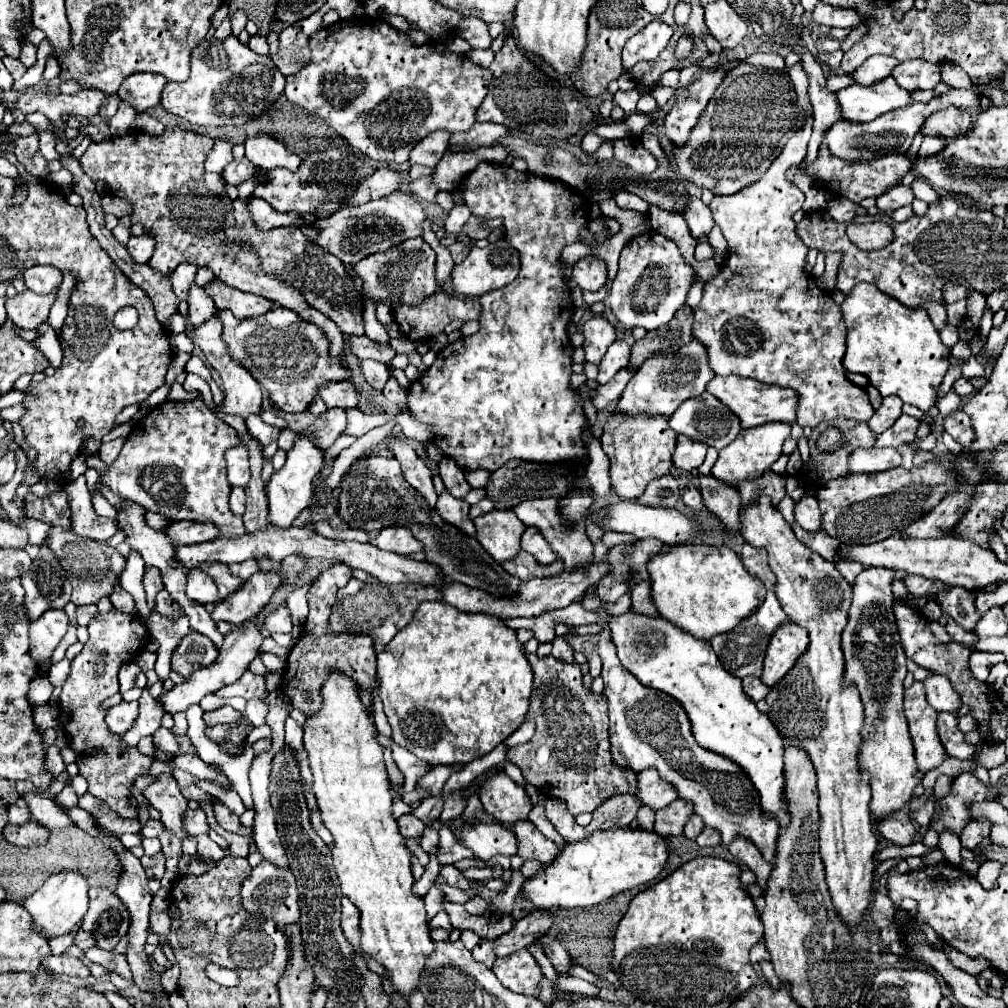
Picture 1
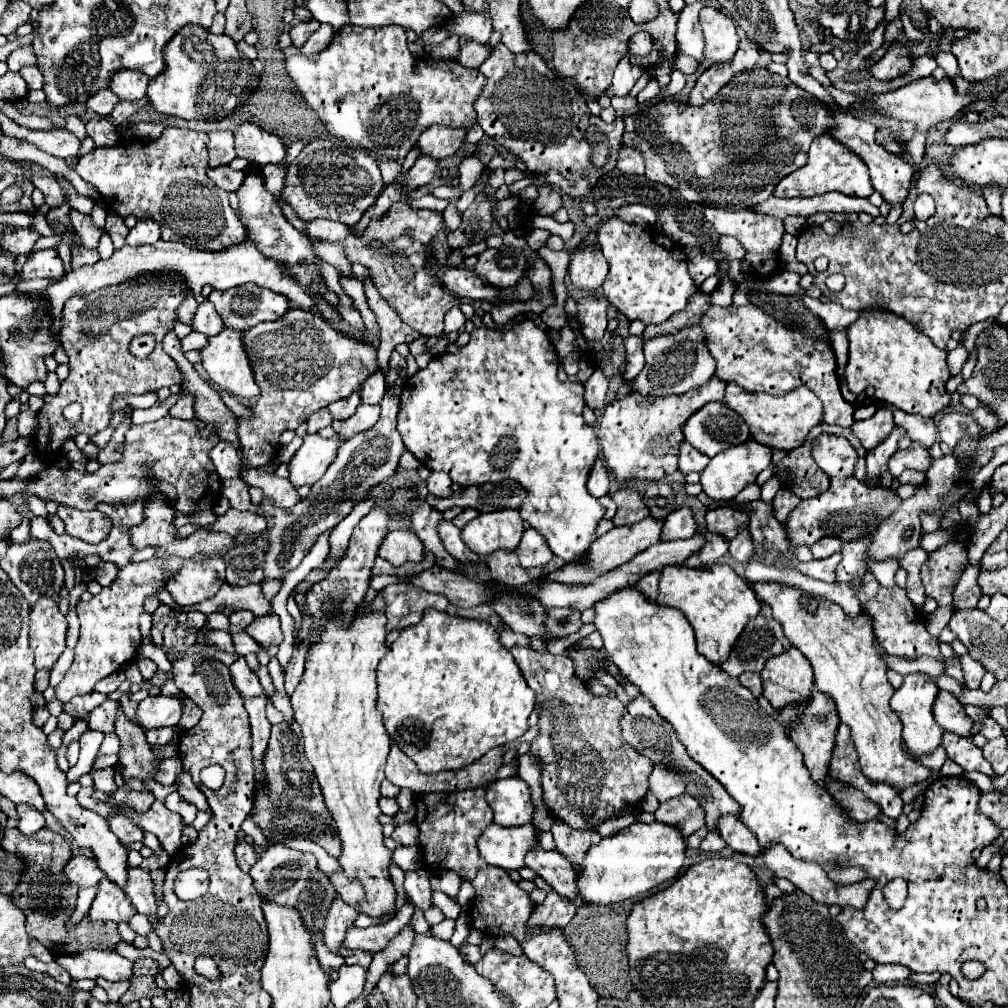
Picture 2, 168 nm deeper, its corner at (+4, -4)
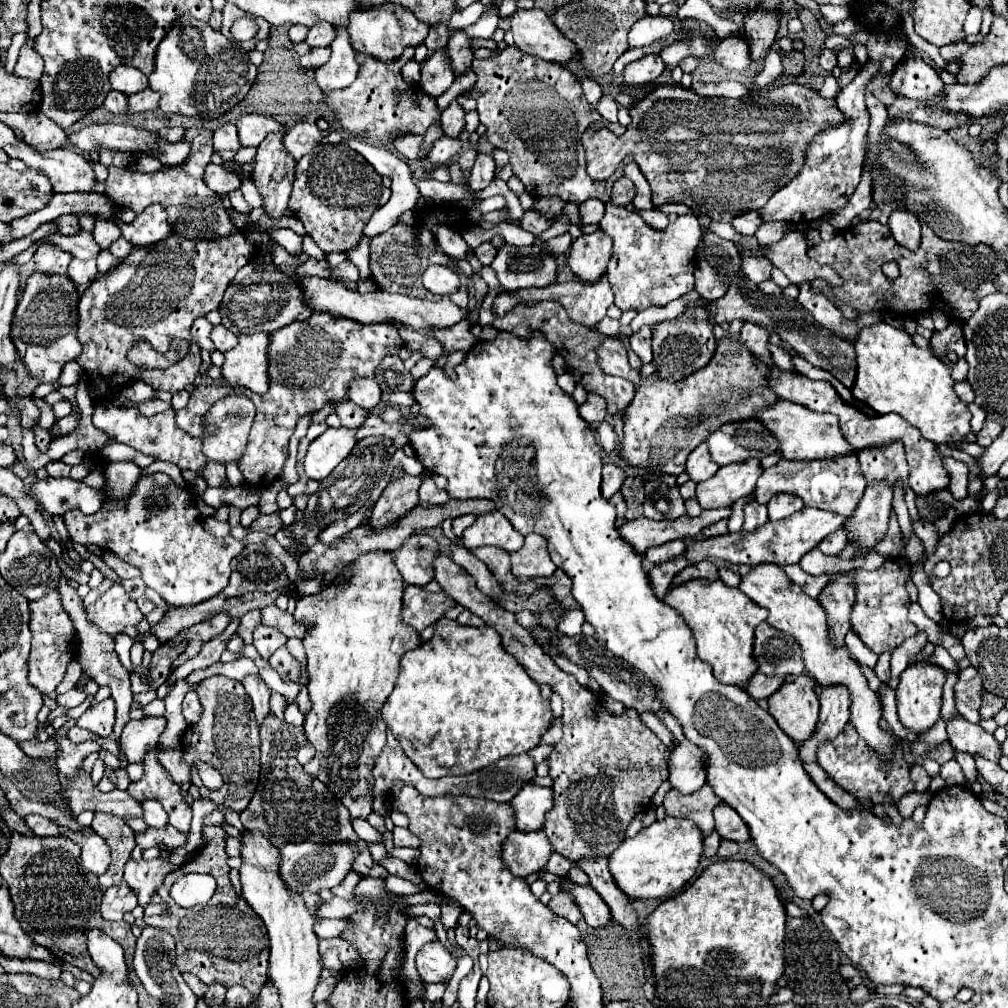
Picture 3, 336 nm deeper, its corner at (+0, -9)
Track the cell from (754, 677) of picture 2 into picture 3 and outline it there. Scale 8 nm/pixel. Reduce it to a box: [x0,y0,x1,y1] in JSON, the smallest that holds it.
[746,674,784,700]

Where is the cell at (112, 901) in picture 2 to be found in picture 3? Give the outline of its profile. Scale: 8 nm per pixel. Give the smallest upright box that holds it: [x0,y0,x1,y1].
[102,882,138,922]

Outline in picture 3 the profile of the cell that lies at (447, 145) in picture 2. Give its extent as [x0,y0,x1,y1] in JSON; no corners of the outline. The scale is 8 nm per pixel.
[442,100,464,138]

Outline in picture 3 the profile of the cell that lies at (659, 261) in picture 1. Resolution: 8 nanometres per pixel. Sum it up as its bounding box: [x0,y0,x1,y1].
[600,202,702,312]

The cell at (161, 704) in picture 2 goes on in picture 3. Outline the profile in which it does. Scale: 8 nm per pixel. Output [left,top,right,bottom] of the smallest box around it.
[118,716,166,764]

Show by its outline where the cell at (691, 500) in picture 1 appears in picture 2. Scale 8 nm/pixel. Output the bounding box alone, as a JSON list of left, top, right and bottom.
[662,507,696,539]

